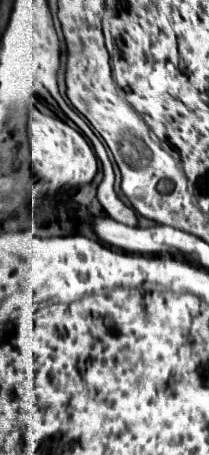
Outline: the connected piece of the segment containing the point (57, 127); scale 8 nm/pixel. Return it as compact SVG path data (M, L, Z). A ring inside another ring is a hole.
M30 104L28 130L30 130L30 146L32 146L32 168L36 170L36 176L40 180L58 186L84 186L96 178L98 156L92 144L88 144L86 136L78 128L68 126L60 118L46 116L34 104Z

